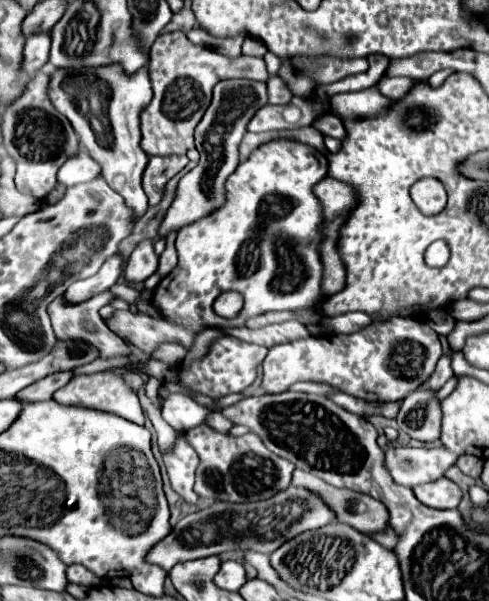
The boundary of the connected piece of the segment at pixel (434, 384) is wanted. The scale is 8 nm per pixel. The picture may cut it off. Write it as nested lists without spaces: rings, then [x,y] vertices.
[[[442,356],[442,358],[438,360],[438,366],[436,366],[436,370],[432,372],[432,376],[430,376],[422,386],[418,386],[418,390],[432,390],[432,392],[436,392],[436,390],[440,390],[452,376],[454,376],[454,372],[452,372],[452,368],[450,368],[450,358],[448,358],[448,356]]]

